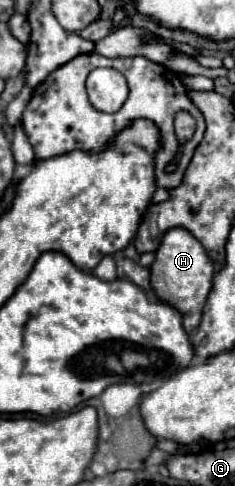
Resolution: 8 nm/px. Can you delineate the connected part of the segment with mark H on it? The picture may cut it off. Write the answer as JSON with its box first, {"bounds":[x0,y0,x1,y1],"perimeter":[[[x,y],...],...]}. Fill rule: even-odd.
{"bounds":[150,227,214,333],"perimeter":[[[174,227],[162,237],[150,273],[152,273],[150,275],[152,289],[156,291],[160,301],[176,307],[182,313],[186,331],[192,333],[200,323],[200,315],[206,305],[208,291],[212,289],[214,267],[206,249],[200,245],[200,241],[196,241],[196,237],[192,237],[192,233],[188,233],[182,227]]]}

